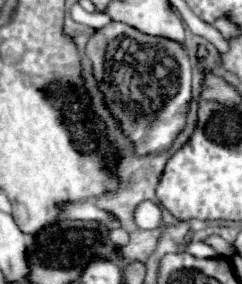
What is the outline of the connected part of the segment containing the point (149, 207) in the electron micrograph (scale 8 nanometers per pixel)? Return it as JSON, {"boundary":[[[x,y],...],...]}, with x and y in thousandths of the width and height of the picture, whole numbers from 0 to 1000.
{"boundary":[[[587,711],[562,732],[554,775],[579,803],[653,803],[669,789],[669,754],[661,754],[661,732],[636,711]]]}

